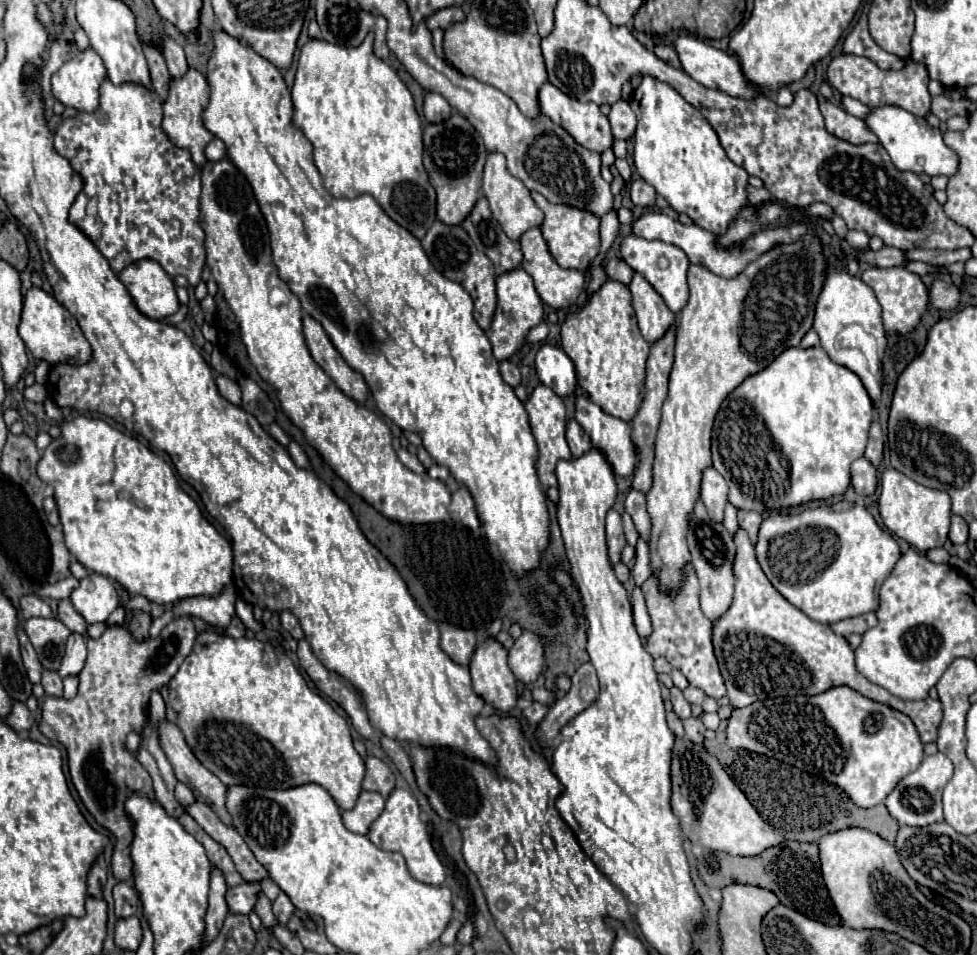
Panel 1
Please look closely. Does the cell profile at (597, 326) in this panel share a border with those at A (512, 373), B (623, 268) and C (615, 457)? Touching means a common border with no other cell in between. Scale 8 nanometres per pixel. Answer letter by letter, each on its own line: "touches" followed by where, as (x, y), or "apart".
A: apart
B: touches (618, 281)
C: touches (602, 409)

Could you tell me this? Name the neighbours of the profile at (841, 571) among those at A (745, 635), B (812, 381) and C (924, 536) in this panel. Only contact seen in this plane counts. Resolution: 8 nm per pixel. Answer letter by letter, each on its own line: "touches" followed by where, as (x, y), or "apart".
A: touches (783, 595)
B: touches (774, 511)
C: touches (892, 534)

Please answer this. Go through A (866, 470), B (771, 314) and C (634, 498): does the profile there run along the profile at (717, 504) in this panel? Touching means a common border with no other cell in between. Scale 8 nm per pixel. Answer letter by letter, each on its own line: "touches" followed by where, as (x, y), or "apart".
A: apart
B: touches (701, 481)
C: apart

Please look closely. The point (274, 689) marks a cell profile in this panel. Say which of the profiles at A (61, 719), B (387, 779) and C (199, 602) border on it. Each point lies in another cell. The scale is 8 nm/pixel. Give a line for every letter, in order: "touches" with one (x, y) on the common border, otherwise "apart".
A: touches (183, 659)
B: touches (363, 774)
C: touches (217, 629)

